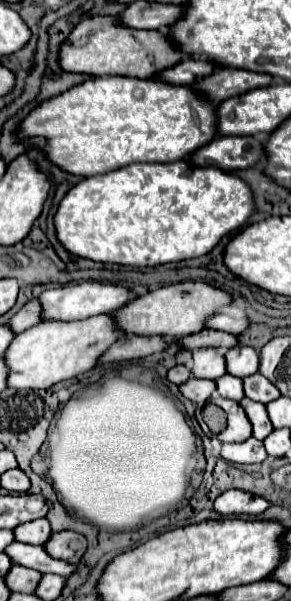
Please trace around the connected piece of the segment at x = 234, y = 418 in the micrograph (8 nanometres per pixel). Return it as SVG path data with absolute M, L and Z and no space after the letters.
M213 393L209 401L219 405L227 413L227 429L217 435L219 441L223 441L223 443L243 443L251 437L251 423L249 423L245 411L241 409L241 405L237 401L219 397L217 393Z

